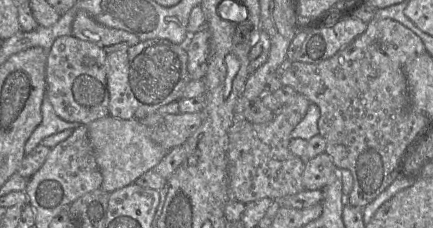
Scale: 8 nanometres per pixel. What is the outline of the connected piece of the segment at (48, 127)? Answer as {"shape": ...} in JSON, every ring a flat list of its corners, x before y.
{"shape":[[46,95,41,105,41,112,42,121,27,140,24,147,25,155,31,153,46,137,66,129,75,129,81,125,78,122,67,122,61,119,55,113,54,108]]}

